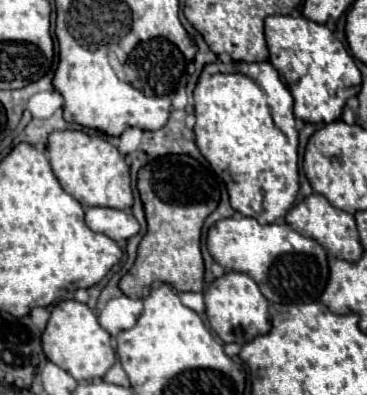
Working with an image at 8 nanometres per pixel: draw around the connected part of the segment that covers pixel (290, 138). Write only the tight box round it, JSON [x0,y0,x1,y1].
[195,62,299,224]

